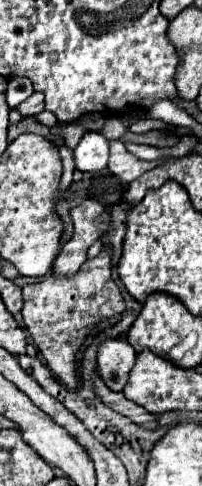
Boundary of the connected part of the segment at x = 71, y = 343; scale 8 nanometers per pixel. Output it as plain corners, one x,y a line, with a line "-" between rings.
103,244
103,250
95,258
87,258
77,274
47,276
23,286
23,322
51,372
71,390
77,388
77,352
93,326
125,312
123,296
111,276
111,256
113,250

